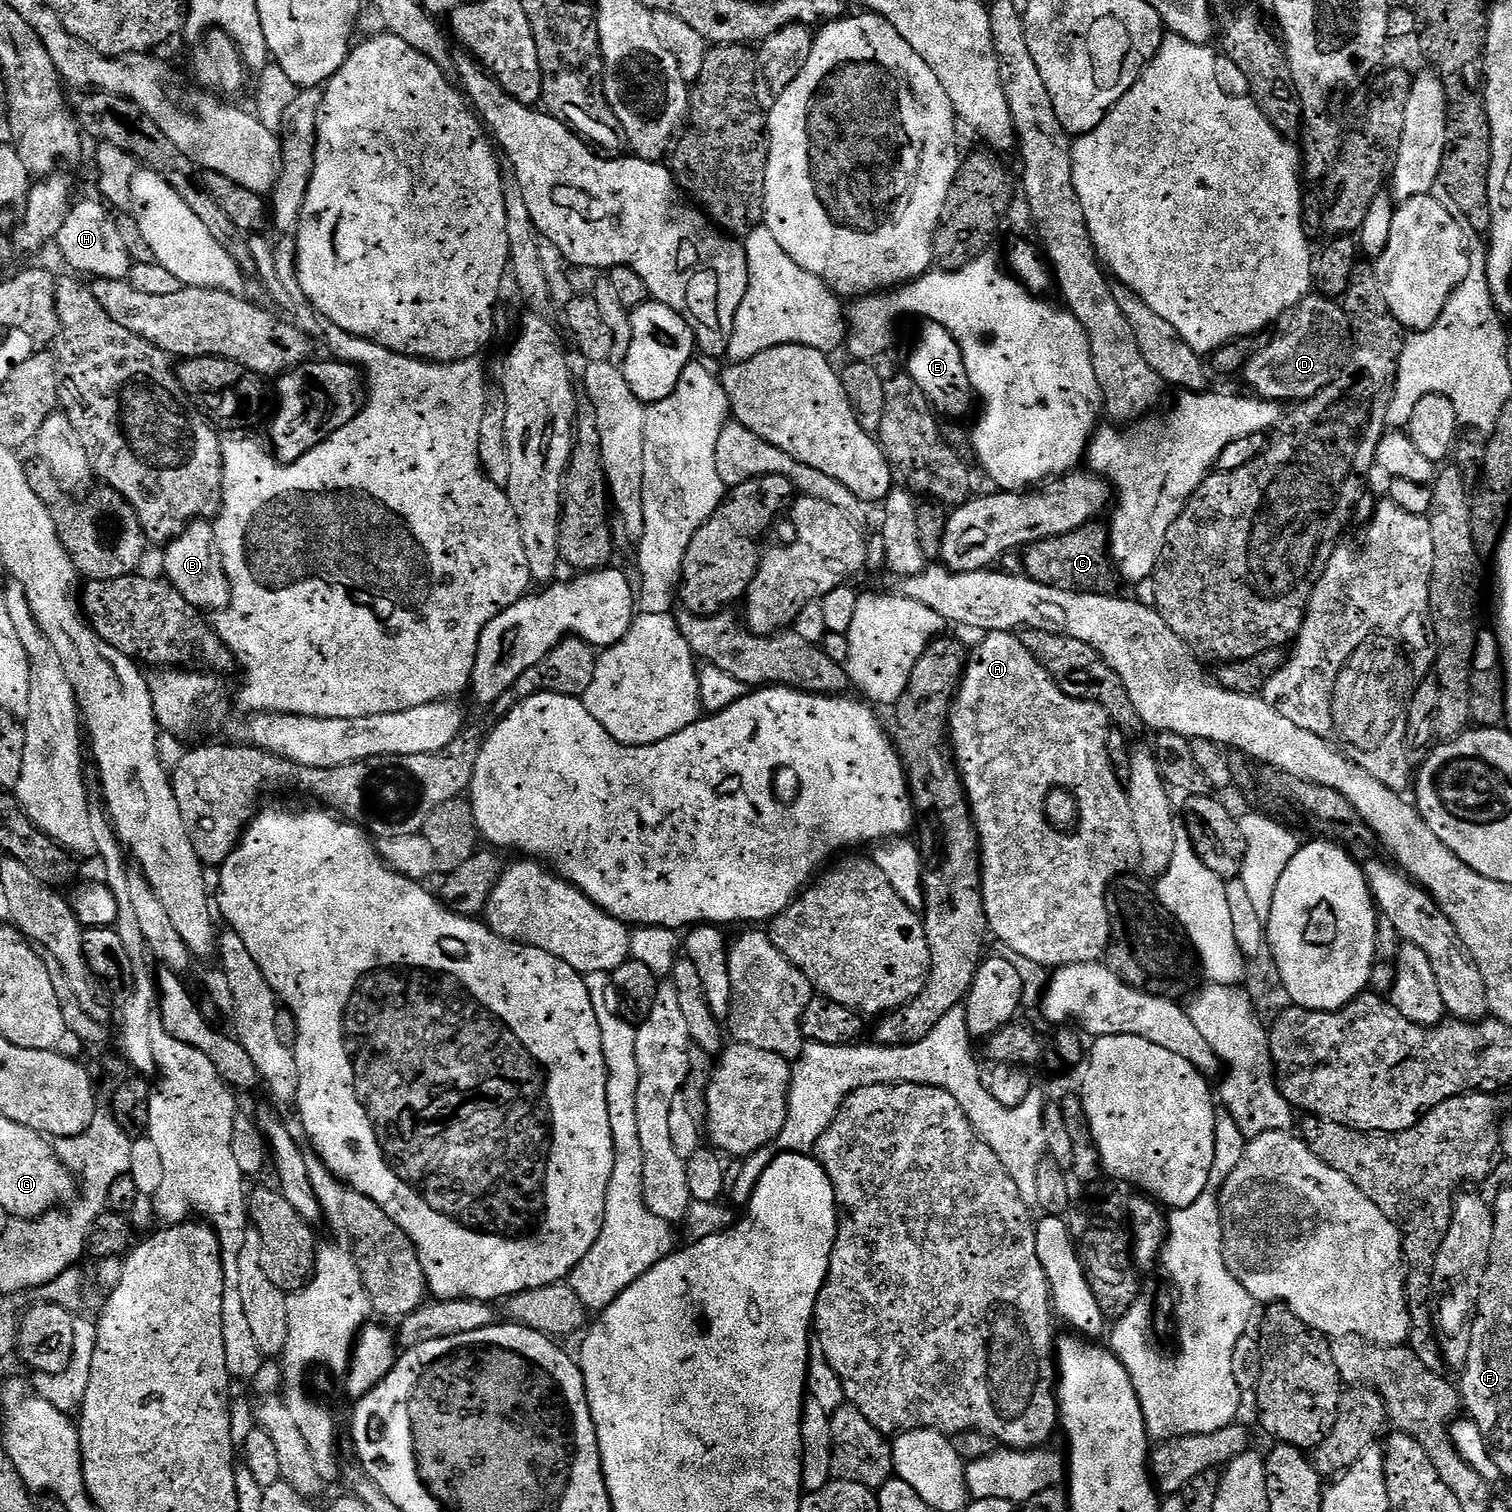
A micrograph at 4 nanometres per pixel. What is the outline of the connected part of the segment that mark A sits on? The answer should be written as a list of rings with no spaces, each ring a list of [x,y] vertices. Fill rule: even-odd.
[[[989,632],[983,638],[985,640],[976,649],[971,649],[968,664],[964,667],[964,676],[960,680],[960,689],[956,691],[956,699],[952,702],[952,715],[948,718],[948,727],[952,755],[956,758],[960,779],[964,781],[964,789],[968,795],[968,804],[972,807],[972,820],[980,835],[980,885],[988,927],[991,935],[997,936],[1009,948],[1009,953],[1017,952],[1028,964],[1038,962],[1044,970],[1064,968],[1067,964],[1097,963],[1107,953],[1108,941],[1112,939],[1112,923],[1108,917],[1108,887],[1117,876],[1140,868],[1140,843],[1138,833],[1134,830],[1134,814],[1130,810],[1125,785],[1121,777],[1120,780],[1116,777],[1116,772],[1112,769],[1112,756],[1108,753],[1108,715],[1106,710],[1102,710],[1102,706],[1098,706],[1092,700],[1079,700],[1067,696],[1056,685],[1052,675],[1041,666],[1039,660],[1034,658],[1034,654],[1026,650],[1019,635],[1010,632]],[[1056,788],[1068,788],[1068,792],[1076,792],[1076,800],[1080,800],[1080,828],[1076,828],[1072,836],[1056,832]],[[1036,800],[1042,802],[1042,828],[1026,828],[1026,814],[1036,814]]]

